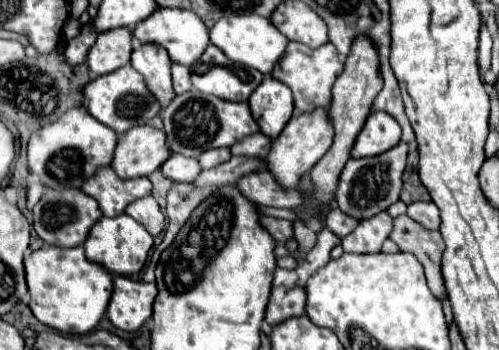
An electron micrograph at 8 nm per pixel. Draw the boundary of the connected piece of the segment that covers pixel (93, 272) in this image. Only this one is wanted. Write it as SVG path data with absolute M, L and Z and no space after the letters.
M44 245L24 259L26 283L30 289L30 309L34 317L62 333L90 333L106 313L112 295L112 273L86 259L82 247L62 249Z

